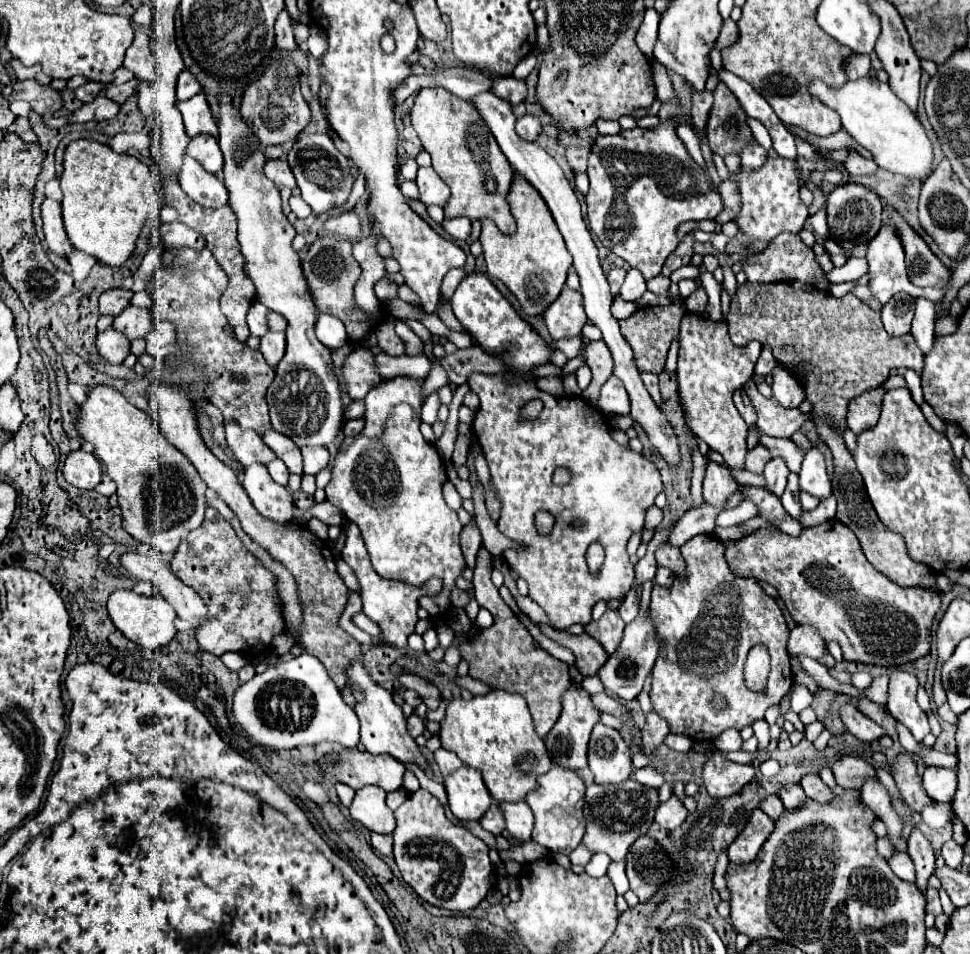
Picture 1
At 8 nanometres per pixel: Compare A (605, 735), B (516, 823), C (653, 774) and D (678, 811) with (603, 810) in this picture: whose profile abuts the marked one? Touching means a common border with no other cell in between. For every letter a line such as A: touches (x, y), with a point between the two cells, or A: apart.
A: touches (612, 783)
B: apart
C: touches (643, 783)
D: touches (655, 811)

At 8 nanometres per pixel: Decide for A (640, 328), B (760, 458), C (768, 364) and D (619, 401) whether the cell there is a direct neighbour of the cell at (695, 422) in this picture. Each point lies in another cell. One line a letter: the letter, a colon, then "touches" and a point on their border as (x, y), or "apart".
A: touches (680, 322)
B: touches (745, 459)
C: touches (757, 359)
D: apart

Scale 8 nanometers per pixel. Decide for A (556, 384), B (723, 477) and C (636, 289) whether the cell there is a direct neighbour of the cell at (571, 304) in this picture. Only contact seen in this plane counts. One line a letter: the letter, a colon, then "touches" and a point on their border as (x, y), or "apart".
A: apart
B: apart
C: apart

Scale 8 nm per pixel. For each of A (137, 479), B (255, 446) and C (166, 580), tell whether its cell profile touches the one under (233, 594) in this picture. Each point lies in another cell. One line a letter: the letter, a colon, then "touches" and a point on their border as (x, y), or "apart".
A: touches (193, 529)
B: apart
C: touches (196, 593)

